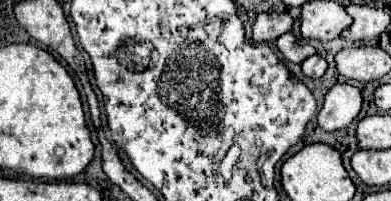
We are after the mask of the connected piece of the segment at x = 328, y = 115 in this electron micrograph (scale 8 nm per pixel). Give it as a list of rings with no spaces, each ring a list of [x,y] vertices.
[[[351,83],[335,85],[327,91],[325,103],[317,115],[317,121],[325,131],[345,129],[359,115],[361,103],[363,103],[361,91],[355,85]]]

